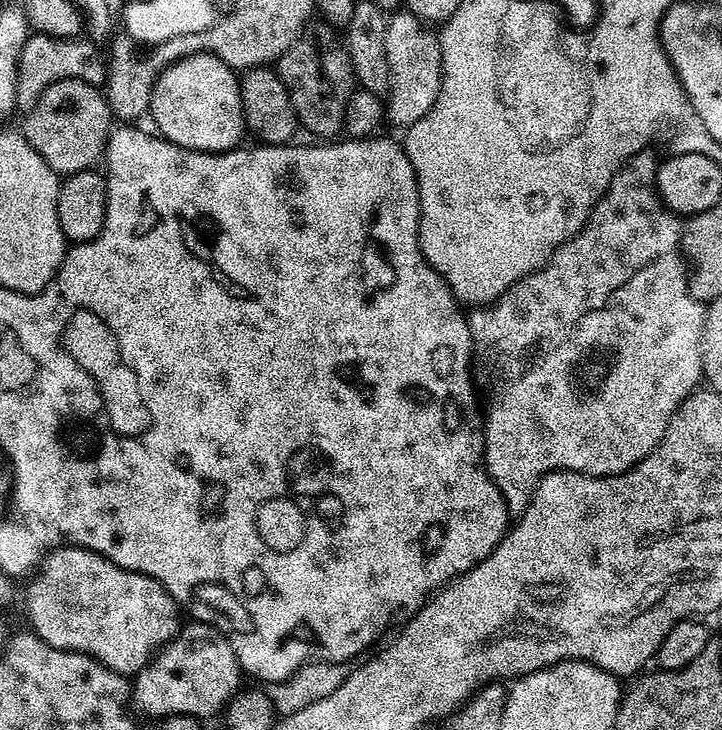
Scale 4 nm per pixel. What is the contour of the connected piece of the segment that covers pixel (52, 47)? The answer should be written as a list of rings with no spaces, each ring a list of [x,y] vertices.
[[[29,35],[26,46],[18,58],[18,86],[16,87],[15,111],[26,114],[38,102],[42,90],[54,82],[81,80],[87,84],[103,85],[106,79],[106,60],[100,57],[97,45],[88,38]]]

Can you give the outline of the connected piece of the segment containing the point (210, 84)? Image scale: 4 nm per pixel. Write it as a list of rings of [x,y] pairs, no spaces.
[[[209,52],[183,56],[161,72],[152,87],[151,116],[159,135],[192,152],[227,152],[246,136],[237,73]]]

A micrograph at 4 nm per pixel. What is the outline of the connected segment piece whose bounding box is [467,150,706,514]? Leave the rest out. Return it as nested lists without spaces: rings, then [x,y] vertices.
[[[651,151],[639,152],[637,156],[632,156],[614,174],[610,186],[602,194],[602,198],[592,208],[592,213],[588,216],[588,221],[582,226],[582,230],[574,238],[570,238],[566,243],[556,250],[553,256],[542,265],[536,272],[532,272],[526,278],[516,280],[510,287],[502,293],[494,304],[487,306],[476,306],[467,313],[468,329],[472,339],[472,363],[470,365],[470,375],[474,381],[474,388],[482,397],[482,427],[484,429],[484,466],[488,470],[488,476],[498,486],[502,498],[506,502],[509,513],[519,514],[524,511],[524,507],[530,502],[532,489],[536,487],[541,476],[546,472],[581,472],[583,476],[617,476],[620,472],[625,472],[628,468],[633,468],[639,460],[646,458],[656,449],[657,442],[663,438],[668,423],[672,421],[672,416],[676,409],[685,398],[691,396],[693,392],[701,387],[704,367],[702,366],[702,338],[704,337],[704,314],[705,305],[691,296],[688,289],[689,269],[686,267],[685,257],[681,253],[681,229],[682,220],[677,213],[672,212],[662,201],[660,195],[656,193],[656,169],[658,160],[651,156]]]

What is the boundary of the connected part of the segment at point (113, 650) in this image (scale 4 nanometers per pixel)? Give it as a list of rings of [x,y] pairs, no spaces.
[[[65,546],[52,549],[47,556],[41,559],[38,571],[27,583],[28,582],[28,620],[32,623],[29,625],[31,631],[42,638],[42,642],[46,642],[50,646],[61,648],[62,650],[81,652],[87,656],[93,656],[95,660],[102,662],[110,670],[114,670],[119,676],[125,678],[135,677],[137,672],[141,672],[141,670],[148,665],[148,661],[152,659],[153,655],[159,652],[168,641],[174,639],[176,633],[179,632],[182,627],[182,619],[180,620],[180,616],[182,617],[182,609],[180,605],[176,603],[175,598],[172,597],[157,580],[141,572],[126,570],[122,566],[110,562],[110,558],[106,558],[97,552],[91,552],[88,548]]]

